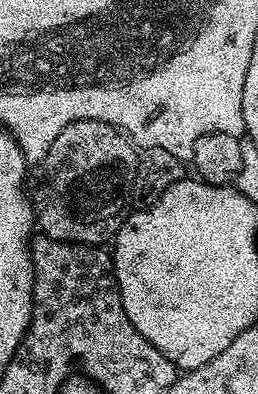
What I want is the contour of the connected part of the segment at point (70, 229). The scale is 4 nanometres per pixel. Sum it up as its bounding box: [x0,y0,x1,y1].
[30,120,138,246]

